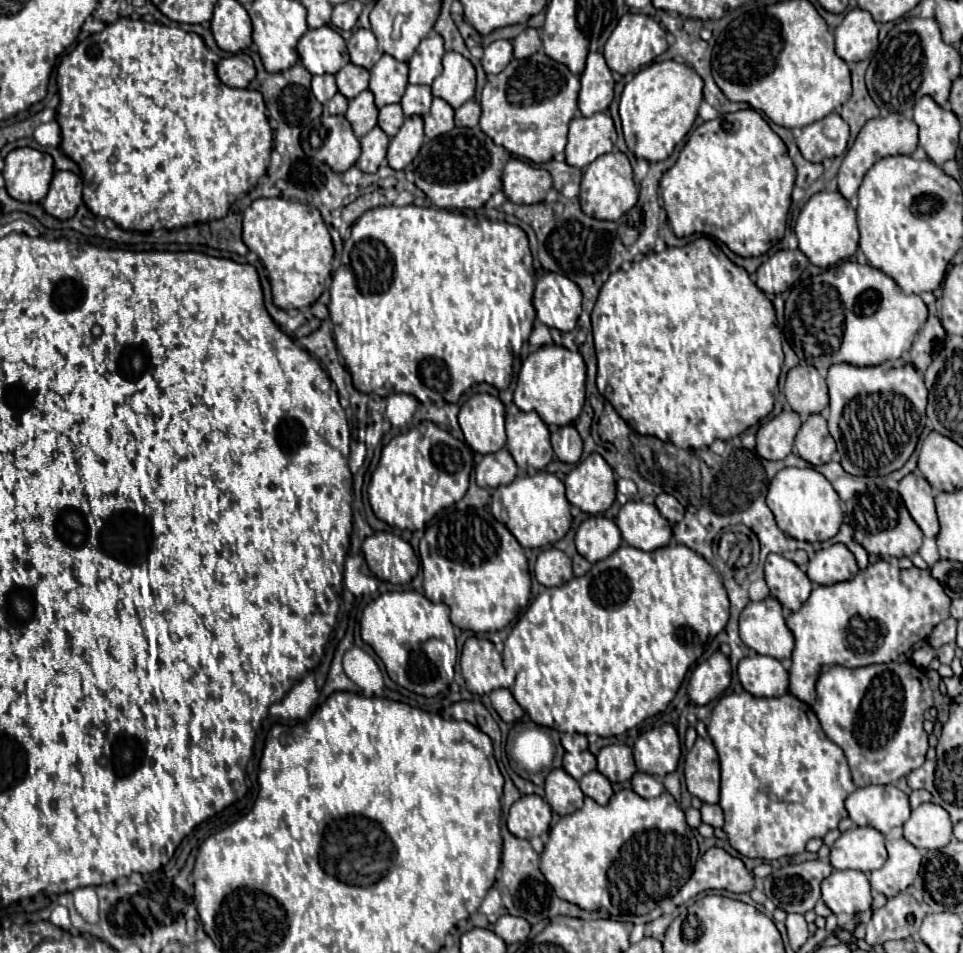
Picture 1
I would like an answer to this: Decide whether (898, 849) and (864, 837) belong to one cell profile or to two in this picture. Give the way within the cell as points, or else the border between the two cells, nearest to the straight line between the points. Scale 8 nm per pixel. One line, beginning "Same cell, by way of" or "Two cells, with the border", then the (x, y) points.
Two cells, with the border (868, 875), (871, 872), (874, 872), (875, 870), (879, 870), (879, 868), (883, 867), (883, 864), (887, 861), (888, 852), (885, 846), (887, 837)

